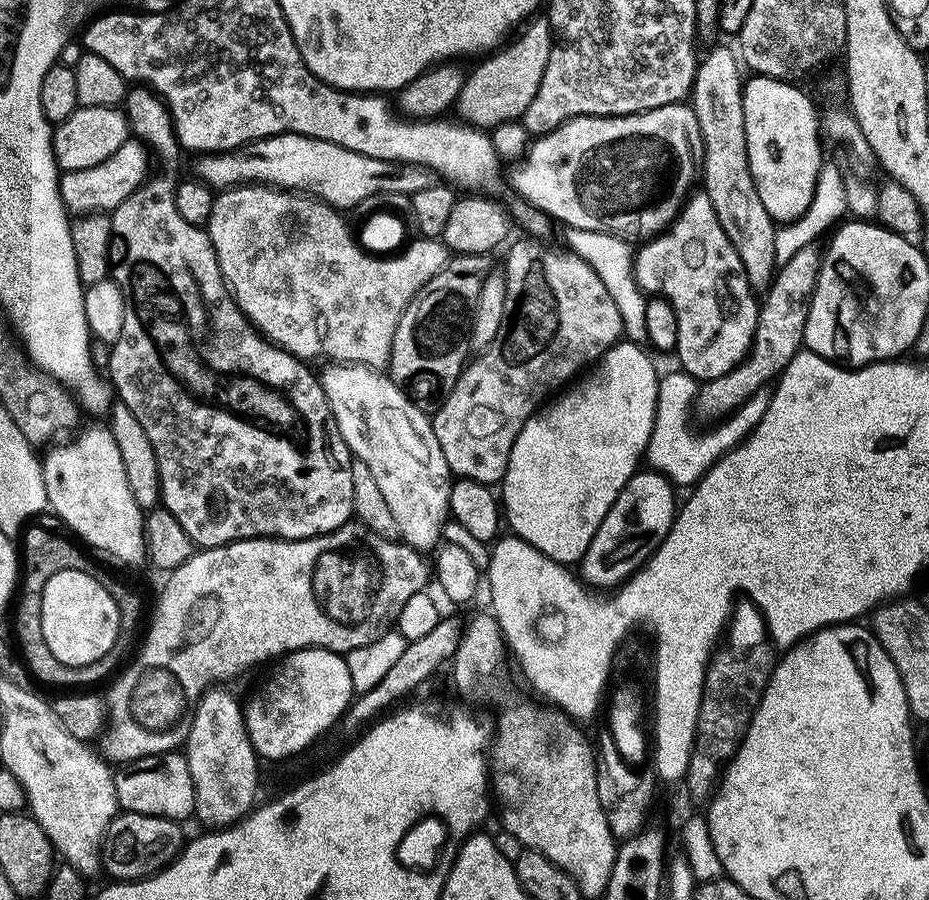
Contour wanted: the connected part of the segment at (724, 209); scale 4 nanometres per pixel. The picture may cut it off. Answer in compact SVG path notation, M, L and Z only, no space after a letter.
M716 48L705 60L703 57L696 70L696 85L692 87L690 103L698 114L698 126L702 126L704 139L702 188L718 214L718 222L722 222L730 242L734 242L734 250L738 250L738 258L742 258L742 266L746 266L753 289L768 290L778 273L775 258L778 225L766 206L762 206L762 198L758 198L758 186L750 170L744 109L746 80L740 77L741 57L733 49L732 52L728 48Z

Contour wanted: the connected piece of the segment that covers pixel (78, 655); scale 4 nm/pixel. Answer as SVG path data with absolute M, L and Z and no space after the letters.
M66 570L62 574L54 574L50 582L46 582L46 590L38 600L38 611L42 618L42 634L46 634L46 646L54 653L58 662L67 668L90 668L100 660L109 659L120 640L120 616L122 608L111 591L91 572L75 572Z

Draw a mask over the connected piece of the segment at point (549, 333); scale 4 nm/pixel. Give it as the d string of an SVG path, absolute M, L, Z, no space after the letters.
M523 239L507 249L506 314L502 318L502 330L498 330L498 338L477 355L480 356L477 360L475 357L465 367L460 381L444 405L435 409L432 420L438 446L442 446L442 454L446 454L446 462L453 477L489 486L503 485L510 466L510 454L514 454L514 442L518 442L518 434L522 434L531 416L540 411L545 401L571 385L583 368L591 369L599 365L604 355L625 339L618 302L610 298L606 282L598 278L589 264L582 262L582 258L578 258L571 250L559 252L556 248L547 248L539 239Z

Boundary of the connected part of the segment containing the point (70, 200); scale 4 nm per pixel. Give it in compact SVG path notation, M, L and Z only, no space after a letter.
M132 138L129 139L126 146L122 146L122 150L118 150L118 154L114 154L114 158L106 158L106 162L102 162L102 166L94 166L91 170L64 172L60 177L60 193L69 213L81 217L115 212L118 206L122 206L122 202L126 202L126 198L130 198L130 194L134 194L142 185L148 183L150 179L148 156L150 157L149 149L139 140Z

